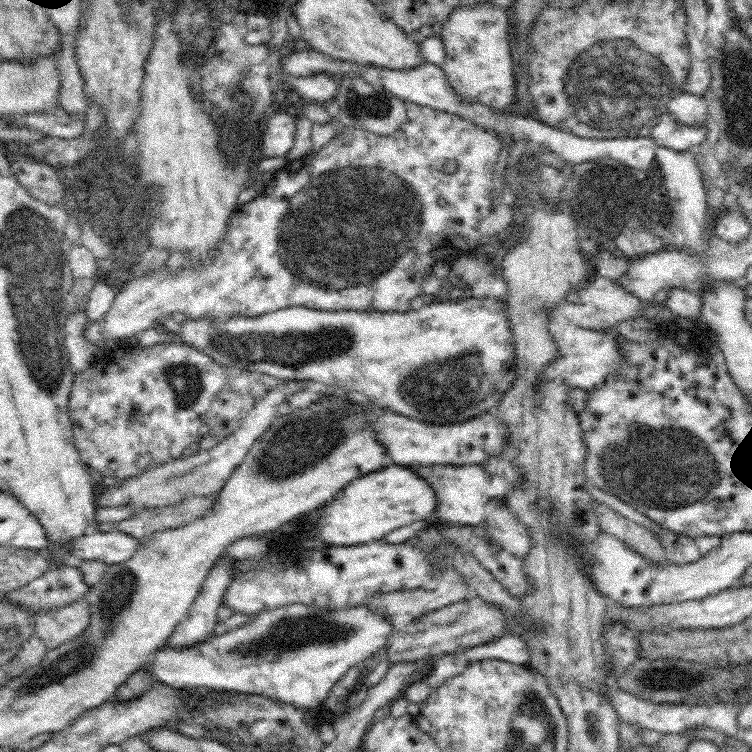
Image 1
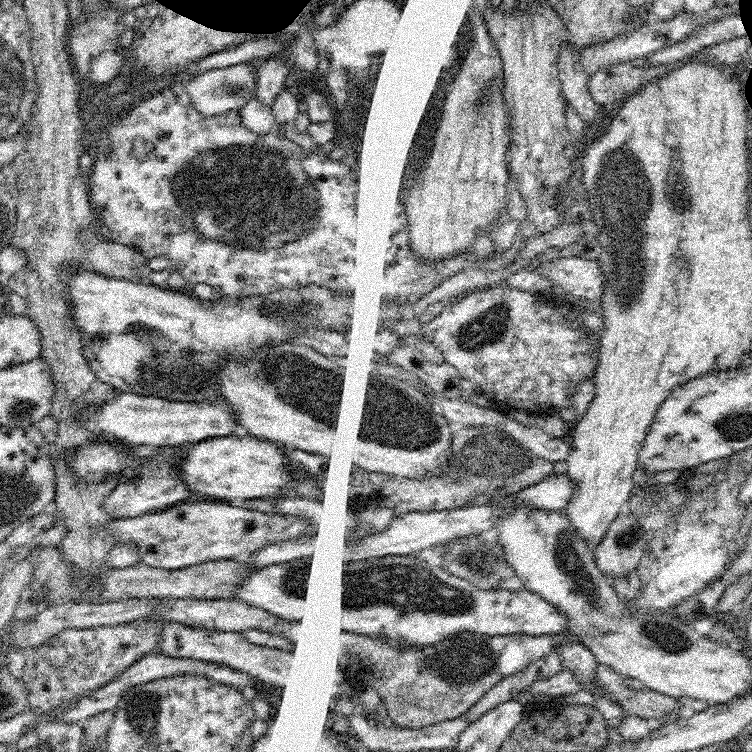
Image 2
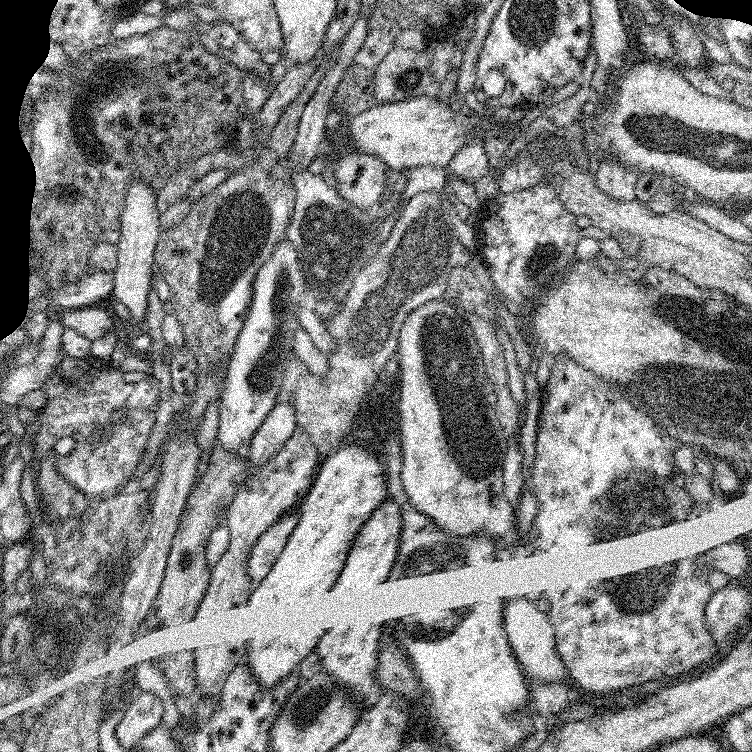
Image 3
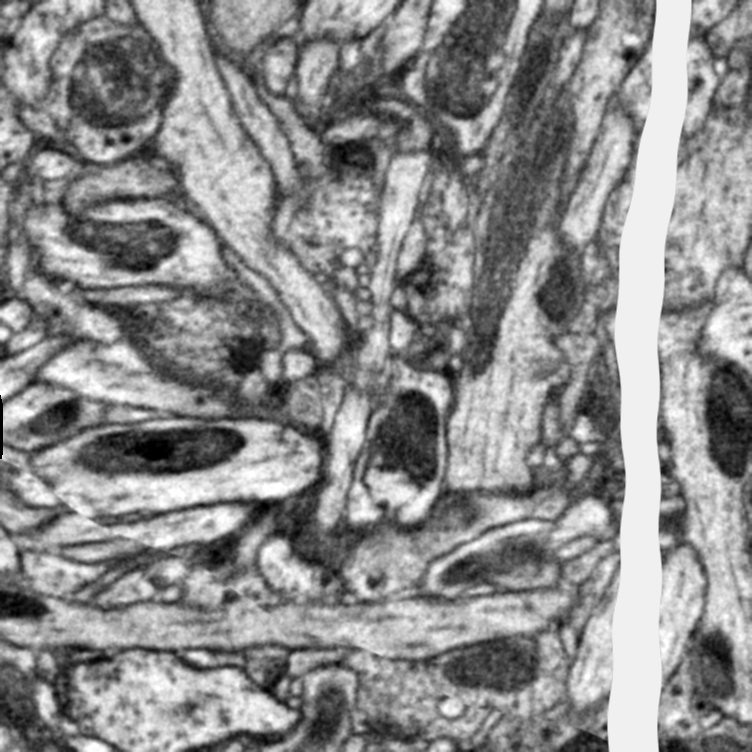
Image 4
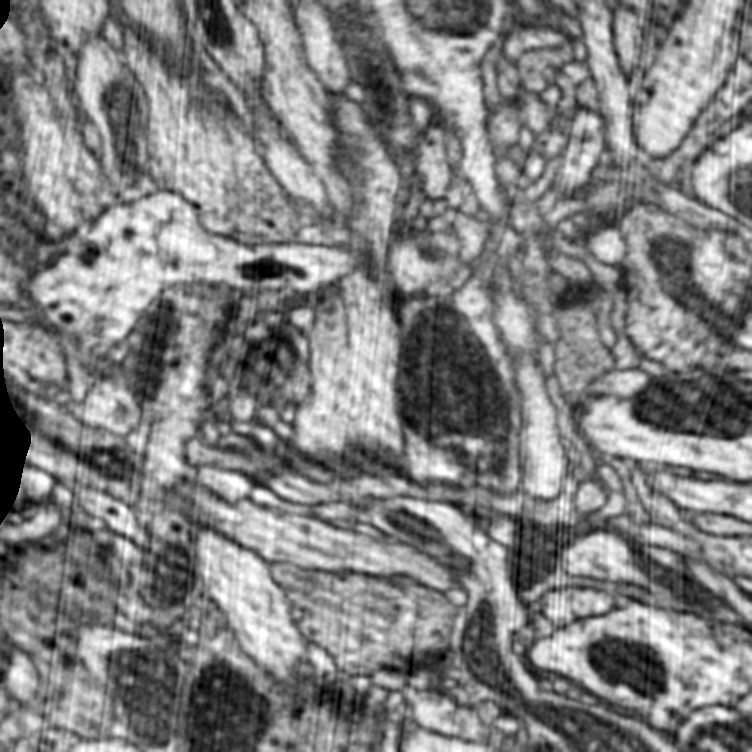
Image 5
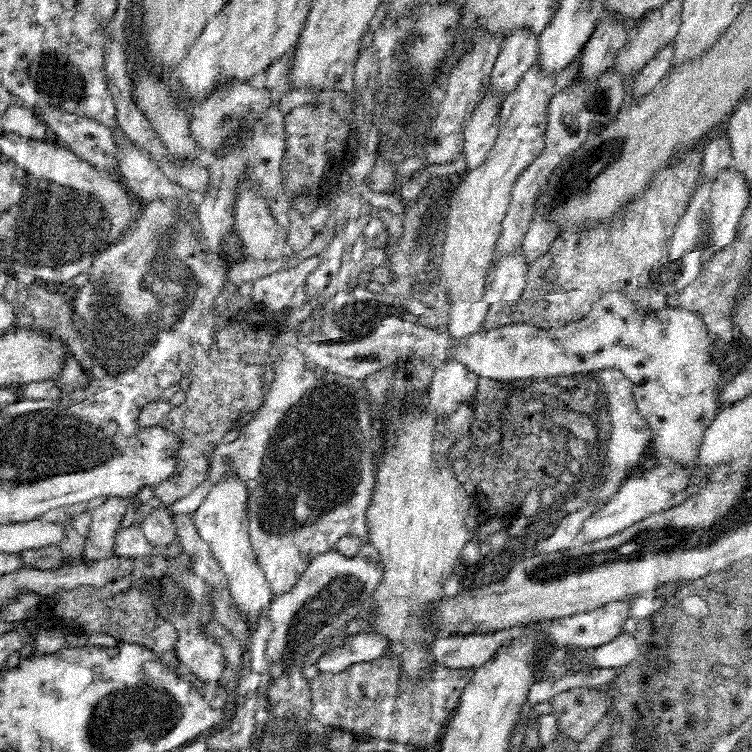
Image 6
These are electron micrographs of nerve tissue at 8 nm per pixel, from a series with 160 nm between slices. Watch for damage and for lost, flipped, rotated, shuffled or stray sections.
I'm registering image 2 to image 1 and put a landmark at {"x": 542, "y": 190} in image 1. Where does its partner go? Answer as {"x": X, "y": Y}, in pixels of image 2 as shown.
{"x": 46, "y": 186}

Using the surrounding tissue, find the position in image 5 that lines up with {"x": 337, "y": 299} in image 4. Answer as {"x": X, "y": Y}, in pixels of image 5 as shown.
{"x": 553, "y": 225}

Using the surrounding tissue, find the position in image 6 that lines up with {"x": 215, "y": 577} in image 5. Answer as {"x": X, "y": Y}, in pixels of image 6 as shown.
{"x": 538, "y": 658}

